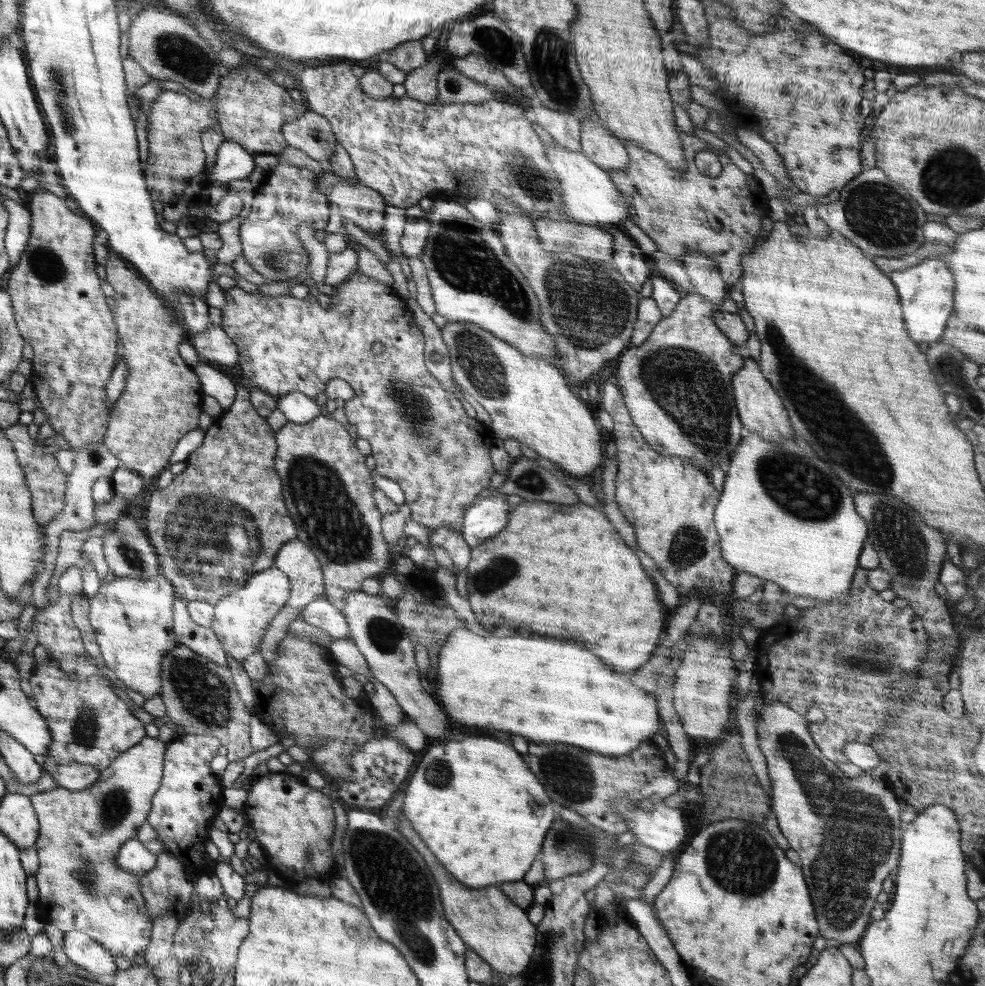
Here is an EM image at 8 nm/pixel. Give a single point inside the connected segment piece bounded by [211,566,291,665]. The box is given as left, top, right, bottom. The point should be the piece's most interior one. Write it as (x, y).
(240, 619)

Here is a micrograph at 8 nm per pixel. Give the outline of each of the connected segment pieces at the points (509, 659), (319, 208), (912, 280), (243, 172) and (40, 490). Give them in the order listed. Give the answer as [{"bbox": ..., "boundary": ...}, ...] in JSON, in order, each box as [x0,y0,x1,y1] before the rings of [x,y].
[{"bbox":[431,628,663,755],"boundary":[[[455,628],[454,632],[450,632],[446,640],[446,644],[439,650],[437,675],[432,671],[431,680],[434,686],[434,696],[438,697],[439,705],[450,715],[452,720],[474,728],[474,730],[482,730],[482,732],[510,732],[510,734],[520,734],[524,738],[528,738],[530,742],[566,742],[574,746],[586,748],[598,754],[608,755],[628,755],[641,742],[650,740],[656,732],[663,732],[662,720],[659,716],[657,700],[648,696],[644,690],[636,688],[630,684],[630,678],[626,674],[618,674],[608,670],[602,660],[598,656],[594,656],[592,652],[588,652],[580,642],[568,638],[568,640],[554,640],[554,638],[542,638],[542,636],[514,636],[514,638],[482,638],[476,636],[472,632],[464,628]]]},{"bbox":[239,162,328,282],"boundary":[[[279,162],[254,192],[250,214],[241,222],[239,236],[246,262],[269,282],[288,281],[304,274],[309,252],[302,248],[296,231],[301,224],[311,226],[314,231],[326,229],[328,206],[327,196],[317,189],[314,172]]]},{"bbox":[889,255,954,344],"boundary":[[[945,255],[926,257],[921,263],[889,276],[896,286],[904,312],[904,324],[912,340],[925,341],[930,344],[938,342],[942,336],[948,318],[954,314],[954,277],[947,265]]]},{"bbox":[207,140,254,184],"boundary":[[[232,140],[222,142],[212,172],[207,174],[211,183],[228,184],[232,180],[249,177],[254,170],[253,156]]]},{"bbox":[6,422,68,527],"boundary":[[[18,422],[14,426],[10,426],[10,428],[6,428],[6,436],[10,436],[10,440],[14,440],[18,462],[26,465],[24,472],[28,479],[29,491],[33,499],[34,516],[36,516],[38,522],[46,527],[64,508],[64,497],[68,482],[67,474],[64,474],[64,471],[60,470],[59,466],[56,466],[54,454],[48,454],[48,452],[44,452],[42,446],[36,446],[34,444],[34,440],[28,436],[26,428],[27,426],[25,424]]]}]

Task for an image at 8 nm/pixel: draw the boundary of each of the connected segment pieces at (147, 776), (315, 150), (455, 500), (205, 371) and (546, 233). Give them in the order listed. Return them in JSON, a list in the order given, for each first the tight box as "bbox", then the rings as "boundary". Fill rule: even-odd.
[{"bbox":[29,737,167,963],"boundary":[[[146,737],[141,740],[140,743],[136,744],[122,755],[118,755],[116,759],[110,763],[110,766],[100,770],[99,779],[85,789],[79,791],[71,791],[66,788],[56,787],[52,790],[45,790],[38,794],[29,796],[32,800],[33,808],[36,810],[37,819],[40,821],[40,835],[37,839],[35,849],[37,850],[39,859],[39,869],[36,877],[38,886],[38,898],[40,907],[46,911],[45,921],[50,924],[54,924],[57,928],[64,932],[71,930],[84,931],[90,938],[93,938],[96,942],[99,942],[104,948],[107,948],[113,955],[126,956],[130,961],[134,963],[134,956],[136,956],[141,950],[147,948],[151,939],[151,930],[153,927],[152,918],[149,917],[149,911],[145,903],[144,896],[140,893],[140,875],[126,872],[120,865],[117,864],[117,856],[120,854],[120,848],[124,846],[130,839],[136,837],[138,828],[144,824],[149,816],[151,809],[151,800],[158,787],[161,785],[163,777],[163,764],[164,755],[167,745],[160,739],[154,737]]]},{"bbox":[282,109,338,164],"boundary":[[[308,109],[300,119],[284,123],[282,136],[289,146],[313,160],[327,164],[338,144],[326,118]]]},{"bbox":[221,271,497,534],"boundary":[[[360,271],[353,272],[343,281],[342,284],[335,286],[337,292],[330,295],[331,305],[328,309],[322,308],[317,301],[317,297],[309,295],[306,298],[296,298],[292,295],[278,295],[272,297],[263,295],[262,293],[248,293],[238,286],[224,290],[226,297],[226,305],[222,307],[223,317],[221,322],[222,330],[234,341],[238,349],[238,365],[241,366],[244,375],[249,378],[255,385],[260,387],[272,396],[277,398],[283,397],[285,394],[298,391],[304,393],[308,397],[316,398],[317,394],[324,392],[325,384],[334,378],[340,378],[347,384],[350,384],[355,390],[356,396],[346,402],[346,414],[349,423],[357,430],[358,438],[363,438],[370,443],[372,456],[376,460],[375,470],[380,476],[385,476],[397,482],[404,491],[405,502],[411,508],[411,518],[426,528],[429,528],[431,534],[438,527],[450,527],[455,531],[461,532],[463,516],[466,509],[472,506],[472,500],[476,498],[478,492],[490,487],[490,478],[496,472],[490,460],[490,448],[494,446],[497,437],[491,426],[480,423],[475,418],[466,415],[465,408],[460,400],[454,394],[447,391],[439,380],[427,370],[423,350],[425,347],[425,338],[420,328],[417,327],[413,314],[410,312],[408,304],[401,297],[397,296],[392,286],[388,286],[382,282],[378,282]],[[380,342],[384,345],[382,353],[374,353],[372,346]]]},{"bbox":[189,363,236,411],"boundary":[[[198,363],[189,367],[200,380],[201,391],[204,396],[216,398],[224,411],[232,406],[236,398],[236,386],[230,378],[223,375],[217,367],[206,363]]]},{"bbox":[533,218,613,261],"boundary":[[[533,218],[536,235],[544,250],[556,253],[572,253],[595,261],[611,261],[613,257],[612,235],[598,225],[588,225],[559,218]]]}]

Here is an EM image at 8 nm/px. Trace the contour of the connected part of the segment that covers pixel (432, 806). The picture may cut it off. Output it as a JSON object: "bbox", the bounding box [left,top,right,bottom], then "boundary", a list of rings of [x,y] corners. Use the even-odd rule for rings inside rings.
{"bbox":[401,736,554,888],"boundary":[[[470,736],[470,738],[464,738],[464,740],[458,740],[456,742],[454,739],[452,741],[441,741],[438,743],[429,744],[425,750],[424,756],[418,766],[414,774],[412,774],[412,778],[408,782],[408,786],[405,790],[404,795],[404,804],[401,808],[401,812],[406,817],[406,820],[412,825],[412,828],[418,834],[420,834],[420,838],[424,840],[424,844],[432,850],[432,854],[448,868],[448,872],[452,874],[452,876],[456,876],[456,880],[458,882],[462,882],[462,884],[466,884],[466,886],[470,886],[470,888],[480,888],[480,886],[488,886],[488,884],[498,884],[498,882],[512,882],[512,880],[522,880],[524,878],[524,874],[530,870],[530,866],[532,866],[532,862],[534,862],[534,858],[538,856],[538,852],[542,850],[542,842],[544,842],[544,836],[546,836],[546,832],[548,832],[548,828],[552,826],[552,820],[554,820],[554,810],[552,810],[552,802],[550,802],[550,798],[546,796],[546,792],[544,792],[544,788],[542,788],[542,784],[534,778],[534,774],[528,770],[528,766],[524,764],[524,758],[514,750],[514,748],[510,748],[510,746],[506,746],[506,744],[502,744],[502,742],[498,742],[498,740],[494,740],[494,738],[488,738],[488,736]]]}

